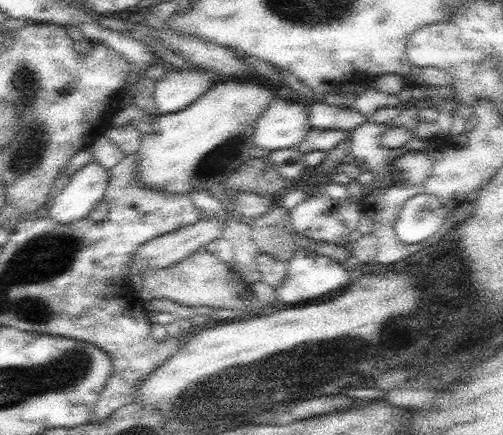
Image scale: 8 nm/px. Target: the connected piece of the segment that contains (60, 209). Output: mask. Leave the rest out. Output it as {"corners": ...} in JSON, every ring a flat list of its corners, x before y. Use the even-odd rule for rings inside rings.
{"corners":[[92,161,77,171,70,177,68,185,54,199,50,211,45,212,48,217,54,219,56,223,76,223,80,219,90,217,90,213,94,211,96,205,106,198,108,188,109,173,99,161]]}

